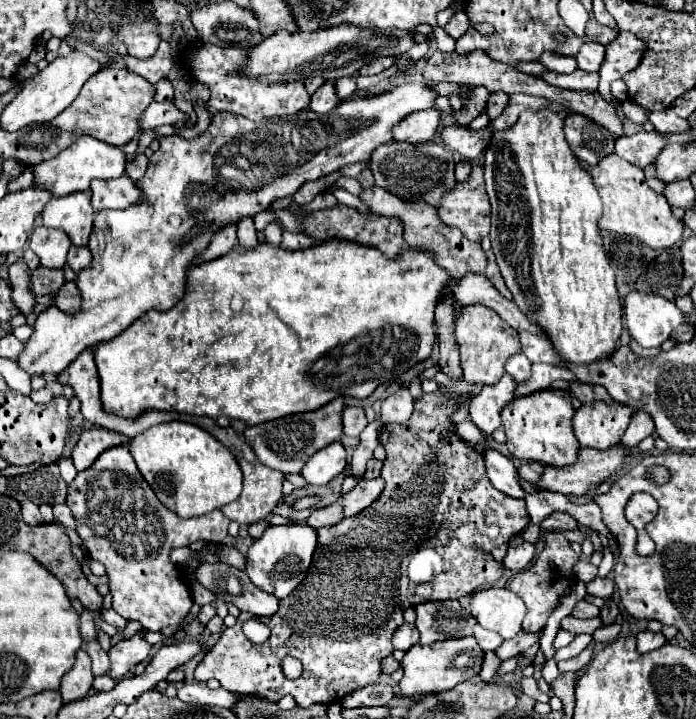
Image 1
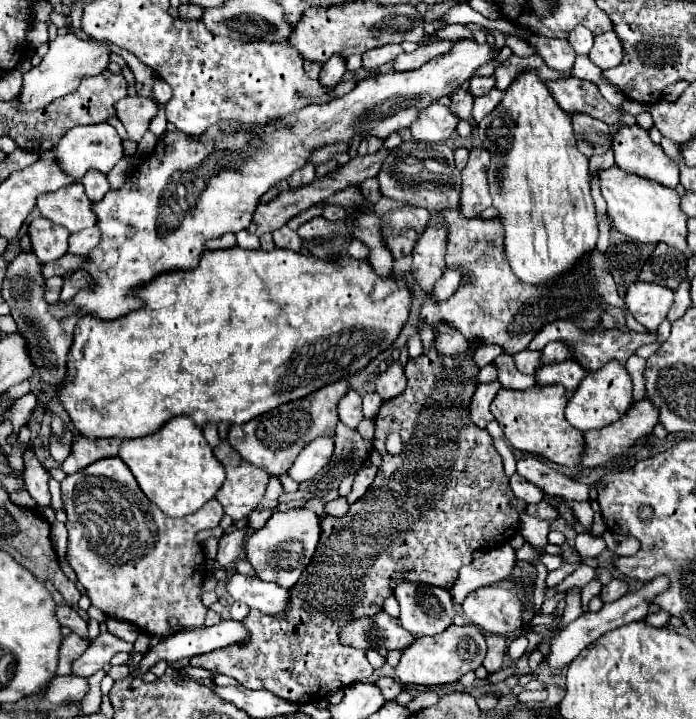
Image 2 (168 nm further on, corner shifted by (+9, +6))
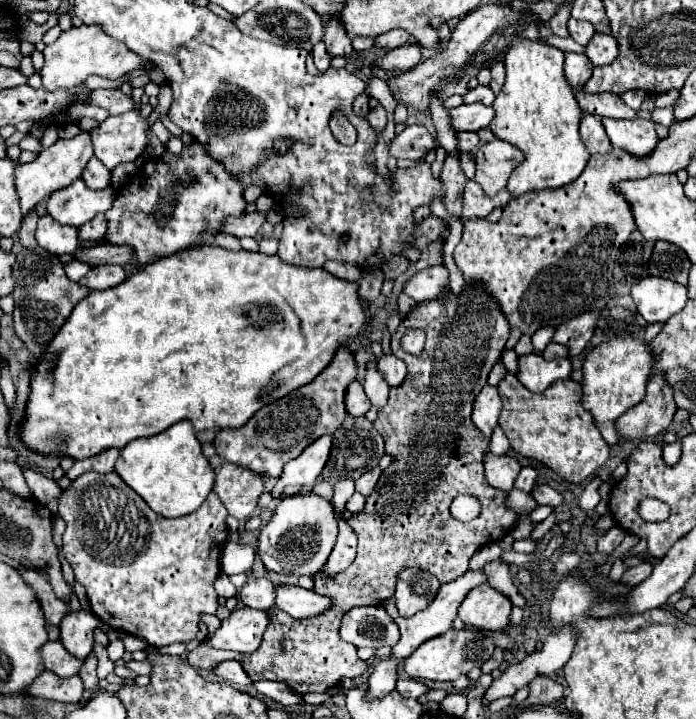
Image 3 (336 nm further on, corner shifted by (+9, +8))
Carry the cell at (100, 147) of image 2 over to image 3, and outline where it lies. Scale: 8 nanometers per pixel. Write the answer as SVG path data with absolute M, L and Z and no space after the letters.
M142 87L133 88L132 96L136 100L134 109L116 117L108 117L98 129L92 131L94 155L108 169L138 159L148 145L148 117L140 115L143 95Z

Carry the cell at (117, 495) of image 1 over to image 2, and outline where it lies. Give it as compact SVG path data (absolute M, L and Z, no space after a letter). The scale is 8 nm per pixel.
M118 455L98 459L98 463L74 475L66 475L60 489L64 511L68 515L68 563L76 571L78 581L86 589L94 607L102 609L110 617L138 625L138 629L148 635L170 635L168 619L178 619L182 629L204 625L208 609L200 601L200 585L204 581L206 565L202 547L194 541L194 535L202 529L218 527L224 511L216 499L210 499L192 515L172 519L146 499L134 475Z

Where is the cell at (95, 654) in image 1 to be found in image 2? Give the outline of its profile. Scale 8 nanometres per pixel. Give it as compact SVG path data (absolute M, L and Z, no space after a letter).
M64 605L64 607L58 607L56 615L58 615L58 621L60 621L60 623L68 625L68 627L70 627L76 635L80 635L82 639L90 641L90 639L88 639L88 623L76 613L76 609Z

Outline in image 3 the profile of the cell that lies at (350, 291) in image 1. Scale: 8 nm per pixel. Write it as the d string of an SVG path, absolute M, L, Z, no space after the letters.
M204 245L202 249L184 249L182 253L174 253L174 257L162 257L162 261L154 261L154 265L146 265L146 269L138 269L138 273L132 273L122 285L106 291L90 291L86 301L80 301L74 307L74 313L62 327L62 333L58 333L58 337L50 341L50 353L46 353L46 357L42 357L42 361L38 361L30 369L30 397L26 403L24 419L18 425L18 437L30 451L40 455L86 459L112 447L122 449L138 437L162 433L182 419L192 421L196 431L238 427L264 405L278 401L292 389L298 389L320 375L322 369L332 361L336 349L344 345L348 337L358 337L364 329L370 331L364 303L356 291L358 283L338 279L324 269L302 269L286 265L278 255L270 257L244 249L234 253L218 245Z

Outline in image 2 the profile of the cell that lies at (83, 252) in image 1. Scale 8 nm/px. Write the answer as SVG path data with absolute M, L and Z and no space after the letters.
M90 227L86 231L70 235L68 245L70 245L68 253L78 255L78 257L86 257L98 245L98 227Z

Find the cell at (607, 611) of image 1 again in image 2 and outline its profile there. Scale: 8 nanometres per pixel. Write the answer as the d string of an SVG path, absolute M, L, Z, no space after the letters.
M612 579L608 585L602 587L602 591L600 591L600 599L602 599L602 603L612 603L612 601L620 599L622 595L626 595L626 591L628 591L628 585L626 585L624 581L620 581L620 579Z

